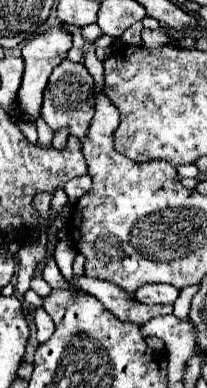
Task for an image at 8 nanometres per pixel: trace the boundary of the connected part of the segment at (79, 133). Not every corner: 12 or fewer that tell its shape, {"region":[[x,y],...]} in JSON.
{"region":[[64,59],[44,91],[42,119],[80,141],[94,117],[94,79]]}

